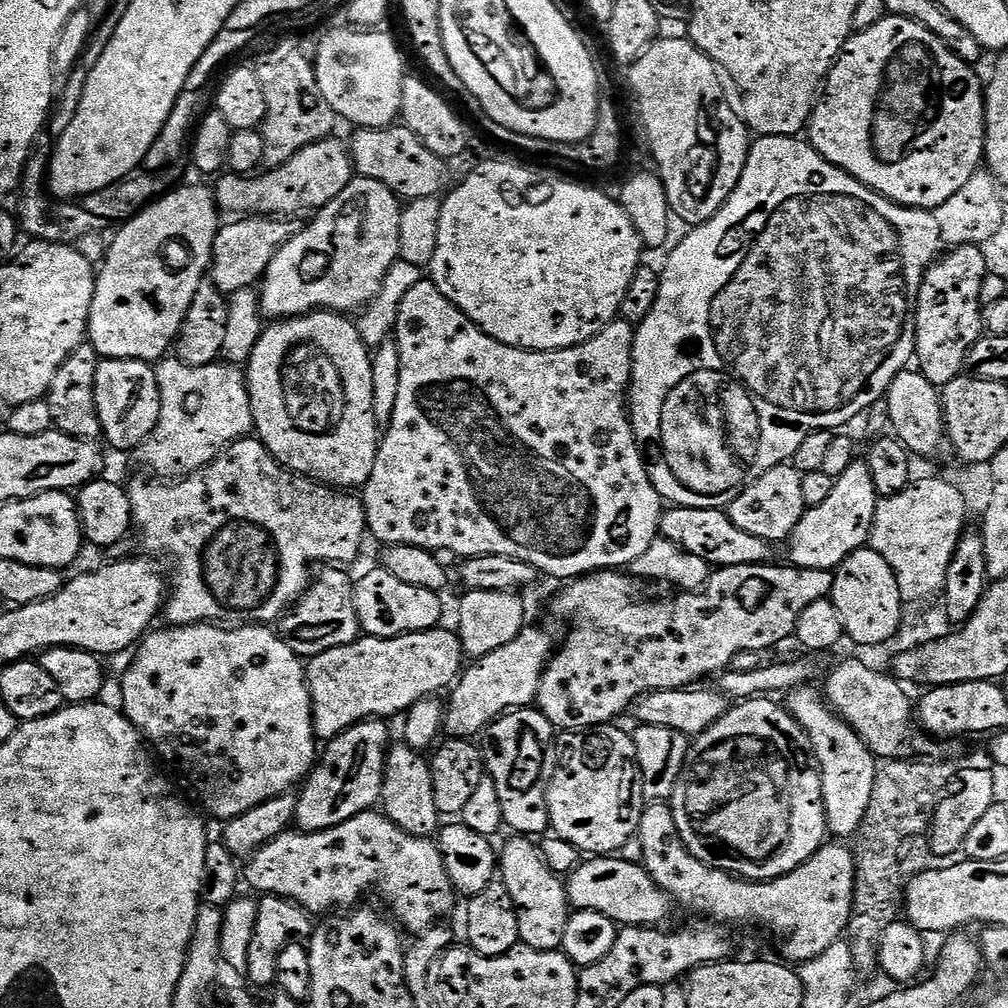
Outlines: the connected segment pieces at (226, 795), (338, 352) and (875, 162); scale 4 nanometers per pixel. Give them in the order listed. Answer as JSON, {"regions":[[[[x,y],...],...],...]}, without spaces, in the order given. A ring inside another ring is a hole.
{"regions":[[[[212,622],[165,629],[165,632],[153,631],[145,635],[135,660],[123,673],[122,711],[128,721],[153,749],[156,747],[160,752],[177,756],[181,766],[192,771],[192,784],[205,810],[217,816],[220,822],[238,818],[254,810],[254,806],[262,806],[262,802],[295,789],[318,759],[312,696],[303,679],[288,676],[283,680],[280,676],[272,676],[272,668],[264,664],[264,652],[260,649],[265,629],[217,626]]],[[[317,310],[306,316],[277,320],[265,327],[246,365],[255,435],[276,461],[290,472],[341,490],[360,490],[374,470],[378,425],[374,414],[373,353],[364,345],[359,327],[347,315]]],[[[889,14],[882,22],[849,36],[844,43],[844,49],[840,51],[835,66],[828,71],[822,95],[816,107],[812,109],[812,119],[809,120],[806,129],[807,139],[812,147],[818,150],[818,154],[822,154],[822,158],[826,158],[858,182],[865,184],[870,190],[882,194],[887,200],[892,200],[907,208],[935,210],[954,197],[954,194],[970,181],[971,176],[978,171],[984,160],[984,93],[986,88],[982,80],[980,84],[980,76],[976,71],[973,65],[967,64],[965,60],[954,55],[944,40],[934,35],[926,26],[910,18]]]]}

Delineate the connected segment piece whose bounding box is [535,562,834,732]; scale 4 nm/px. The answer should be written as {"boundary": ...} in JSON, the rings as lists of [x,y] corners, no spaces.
{"boundary":[[[775,563],[766,564],[747,564],[746,566],[730,566],[729,568],[716,568],[711,573],[706,587],[701,591],[681,591],[673,600],[643,600],[640,597],[639,579],[625,574],[620,570],[601,570],[586,576],[573,579],[571,583],[560,592],[560,597],[553,602],[552,608],[560,616],[572,620],[572,633],[564,640],[564,645],[559,645],[558,651],[548,661],[548,665],[544,668],[544,673],[540,679],[538,686],[538,694],[535,703],[538,705],[538,711],[552,723],[553,729],[567,730],[570,732],[579,732],[585,728],[599,728],[601,726],[611,725],[624,711],[631,709],[640,697],[647,692],[665,692],[666,690],[674,690],[675,688],[691,688],[699,685],[707,676],[715,677],[717,674],[723,673],[729,667],[728,664],[735,656],[740,656],[743,652],[764,652],[767,648],[772,648],[775,644],[780,644],[783,640],[792,640],[798,618],[802,614],[802,610],[806,610],[806,606],[810,606],[810,602],[818,602],[819,600],[827,600],[832,595],[832,587],[834,586],[834,575],[829,570],[814,570],[813,568],[797,568],[795,566],[787,566],[788,568],[775,568]]]}

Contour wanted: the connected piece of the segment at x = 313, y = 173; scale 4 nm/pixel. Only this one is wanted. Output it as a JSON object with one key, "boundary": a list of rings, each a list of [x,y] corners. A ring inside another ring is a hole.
{"boundary":[[[336,139],[314,142],[284,164],[259,174],[221,175],[221,180],[214,184],[214,195],[221,213],[233,212],[233,217],[236,218],[244,218],[249,214],[289,218],[288,216],[296,216],[299,212],[312,214],[325,208],[330,201],[338,198],[338,194],[342,194],[342,190],[346,190],[346,186],[354,178],[354,157],[349,145]]]}

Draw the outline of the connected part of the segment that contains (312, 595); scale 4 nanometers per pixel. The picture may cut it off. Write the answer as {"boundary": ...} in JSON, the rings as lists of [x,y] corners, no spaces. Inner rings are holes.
{"boundary":[[[328,566],[320,577],[313,579],[304,595],[292,605],[290,611],[279,621],[280,632],[292,644],[300,644],[295,655],[311,658],[322,654],[325,642],[335,646],[346,646],[359,640],[362,635],[358,610],[356,609],[356,585],[353,577],[348,577],[343,567]],[[323,640],[328,640],[324,641]],[[321,643],[321,644],[320,644]]]}

